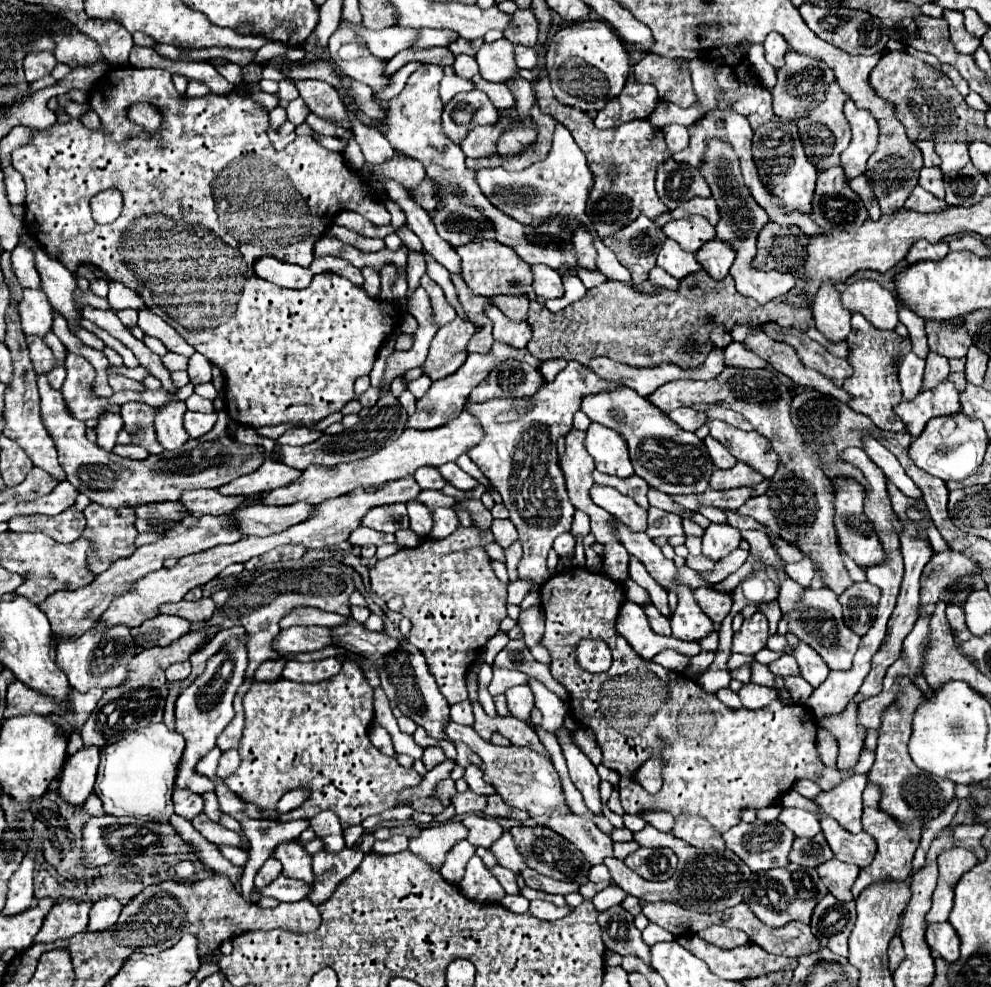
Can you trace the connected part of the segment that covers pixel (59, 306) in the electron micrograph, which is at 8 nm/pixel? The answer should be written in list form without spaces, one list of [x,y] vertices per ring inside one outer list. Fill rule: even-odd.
[[[30,239],[30,245],[36,249],[36,267],[40,271],[40,279],[42,279],[42,289],[50,299],[50,305],[68,321],[70,331],[76,335],[76,331],[80,329],[80,311],[76,307],[76,277],[74,273],[70,273],[66,267],[62,267],[62,263],[58,263],[58,259],[50,259],[40,247],[38,243],[34,243]]]

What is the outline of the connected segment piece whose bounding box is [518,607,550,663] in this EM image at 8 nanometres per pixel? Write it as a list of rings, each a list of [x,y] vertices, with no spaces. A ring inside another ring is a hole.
[[[530,607],[530,609],[522,611],[518,625],[522,627],[524,643],[532,651],[534,659],[540,663],[550,663],[550,655],[542,645],[542,635],[544,635],[544,611],[542,611],[542,607]]]

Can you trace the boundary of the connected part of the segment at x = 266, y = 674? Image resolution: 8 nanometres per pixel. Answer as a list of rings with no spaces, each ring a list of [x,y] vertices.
[[[278,659],[278,661],[266,661],[258,667],[258,671],[254,673],[254,679],[256,681],[274,681],[274,679],[280,679],[280,673],[282,673],[282,667],[284,667],[284,659]]]

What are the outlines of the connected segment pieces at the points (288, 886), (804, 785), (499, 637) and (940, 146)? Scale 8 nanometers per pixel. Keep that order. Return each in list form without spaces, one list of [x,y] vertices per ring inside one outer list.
[[[280,875],[270,885],[262,887],[260,895],[274,897],[278,901],[296,901],[296,899],[304,899],[310,893],[310,889],[312,887],[306,887],[306,883],[298,883],[296,879],[286,879],[284,875]]]
[[[798,781],[798,783],[794,785],[794,789],[796,789],[800,795],[804,795],[806,799],[814,799],[818,793],[822,793],[822,789],[820,789],[814,781]]]
[[[496,633],[488,643],[486,643],[486,647],[484,647],[484,661],[488,663],[488,665],[492,665],[494,663],[494,657],[502,651],[506,647],[506,633]]]
[[[954,141],[954,143],[936,143],[936,153],[942,159],[942,173],[958,171],[962,169],[970,157],[968,157],[968,145],[964,141]]]

